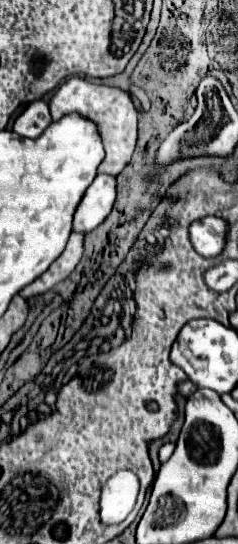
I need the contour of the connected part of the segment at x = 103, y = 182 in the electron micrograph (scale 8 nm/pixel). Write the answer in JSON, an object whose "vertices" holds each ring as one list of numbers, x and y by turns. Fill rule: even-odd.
{"vertices":[[99,174,77,208,73,220,75,232,81,230,83,234,87,234,93,228,97,228,113,210,115,200,117,200,117,178,109,174]]}

